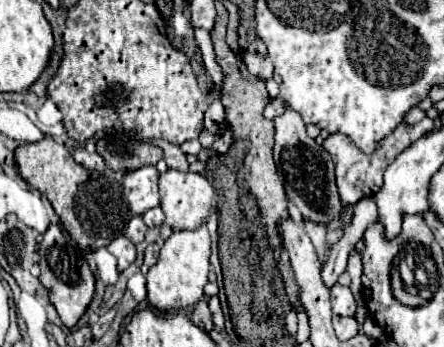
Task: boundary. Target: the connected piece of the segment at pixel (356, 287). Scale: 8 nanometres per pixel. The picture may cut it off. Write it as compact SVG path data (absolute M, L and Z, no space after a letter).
M357 248L351 250L349 254L349 264L347 264L347 272L351 276L351 290L355 294L357 300L361 300L361 274L363 274L363 256Z

